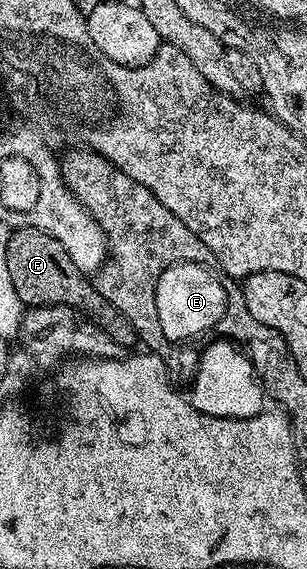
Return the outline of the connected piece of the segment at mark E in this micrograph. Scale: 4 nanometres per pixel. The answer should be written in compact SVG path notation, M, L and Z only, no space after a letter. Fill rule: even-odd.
M177 262L169 268L163 270L158 278L156 286L155 304L157 308L157 318L161 324L162 333L171 342L187 342L191 337L197 336L207 330L212 331L220 322L226 308L225 284L221 284L218 278L207 266L197 265L195 262Z

